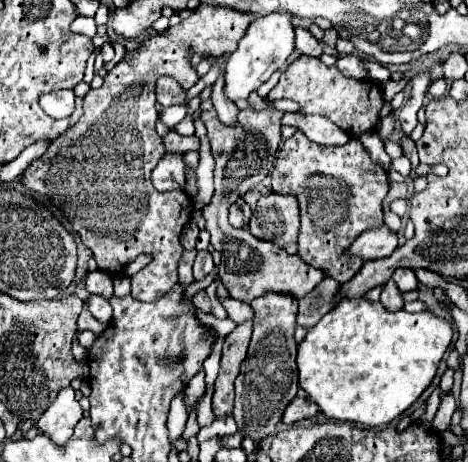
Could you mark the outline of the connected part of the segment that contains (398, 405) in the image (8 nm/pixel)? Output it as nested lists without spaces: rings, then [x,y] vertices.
[[[364,297],[342,299],[332,311],[328,311],[320,323],[308,329],[304,341],[298,343],[298,377],[300,387],[320,407],[326,417],[338,421],[356,421],[364,427],[386,425],[408,409],[432,381],[436,367],[452,341],[452,325],[444,317],[436,317],[428,311],[406,313],[404,309],[388,313],[380,301],[372,303]]]

